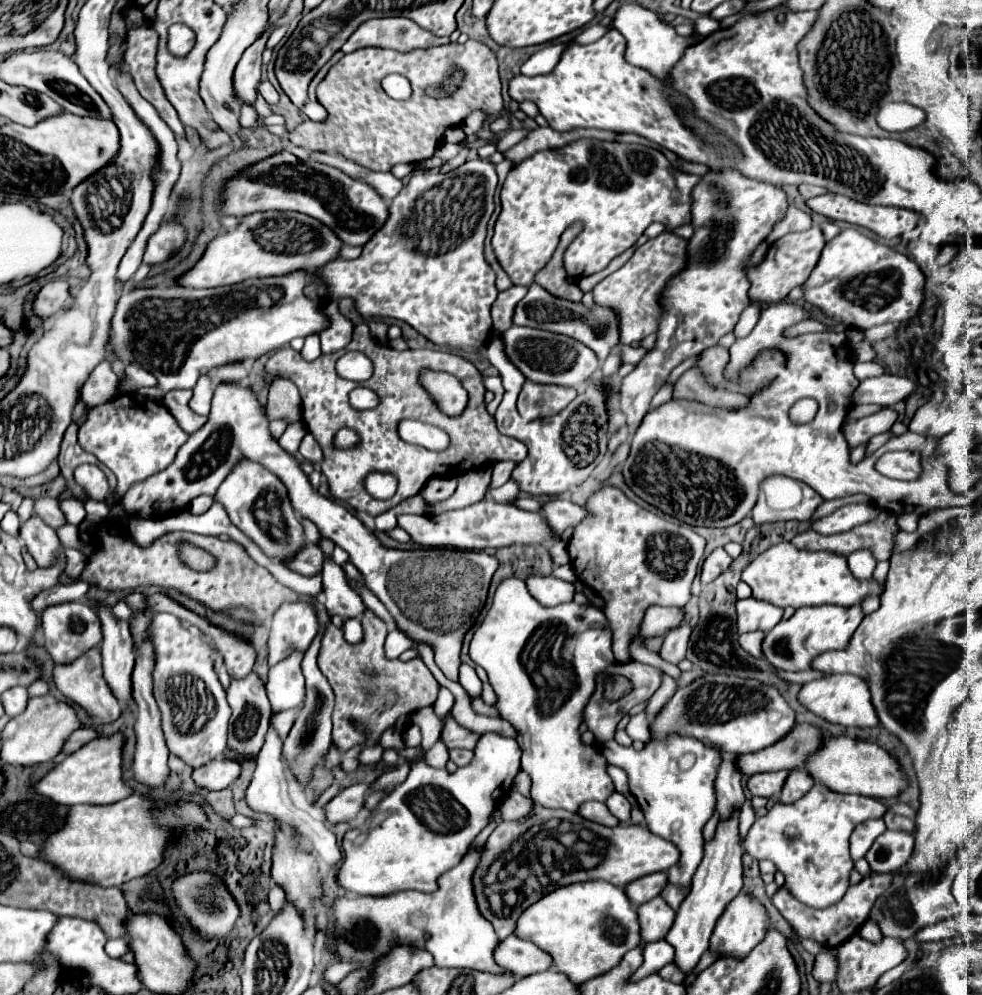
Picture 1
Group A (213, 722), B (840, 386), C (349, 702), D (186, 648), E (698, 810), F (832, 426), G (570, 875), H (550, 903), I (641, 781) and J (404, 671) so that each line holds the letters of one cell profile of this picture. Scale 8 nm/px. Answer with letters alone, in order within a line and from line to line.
A D
B F
C J
E I
G
H

